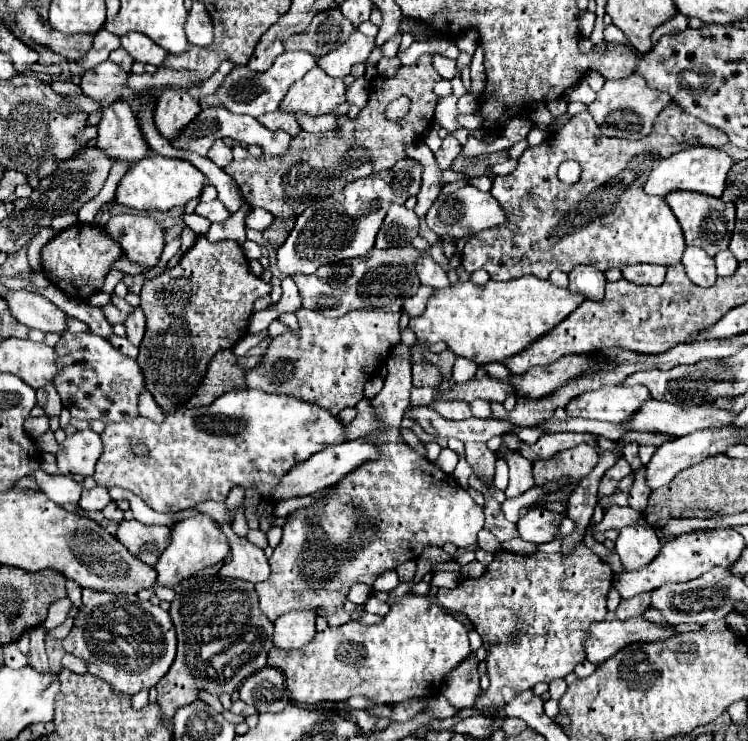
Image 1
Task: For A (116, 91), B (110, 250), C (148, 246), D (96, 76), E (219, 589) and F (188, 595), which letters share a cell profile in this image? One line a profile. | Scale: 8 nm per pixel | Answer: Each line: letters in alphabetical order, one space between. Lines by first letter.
A D
B
C
E F

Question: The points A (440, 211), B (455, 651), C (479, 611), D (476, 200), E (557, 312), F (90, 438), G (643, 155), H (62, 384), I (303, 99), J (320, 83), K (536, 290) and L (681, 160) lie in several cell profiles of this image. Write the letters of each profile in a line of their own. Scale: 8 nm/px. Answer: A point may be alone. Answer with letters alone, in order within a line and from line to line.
A D
B
C
E K
F
G
H
I J
L

